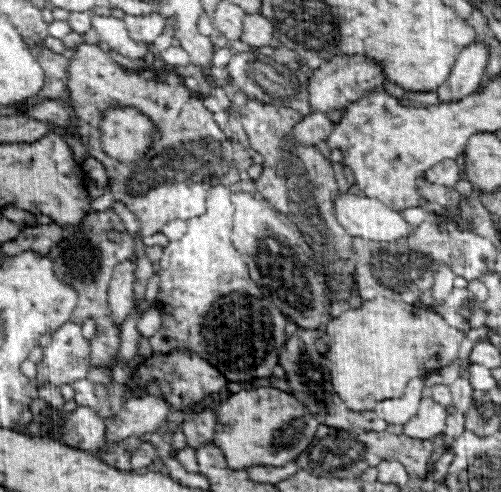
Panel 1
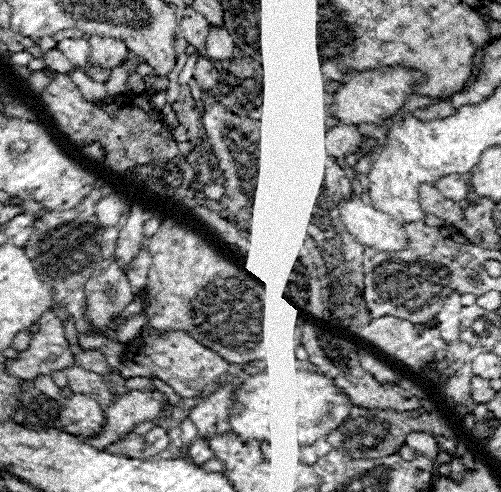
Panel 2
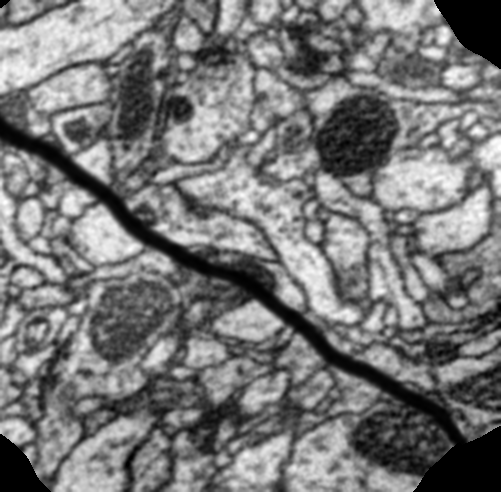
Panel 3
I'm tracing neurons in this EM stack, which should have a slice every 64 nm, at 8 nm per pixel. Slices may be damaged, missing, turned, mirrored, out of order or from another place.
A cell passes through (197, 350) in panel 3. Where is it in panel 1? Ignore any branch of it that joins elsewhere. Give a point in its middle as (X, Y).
(388, 146)

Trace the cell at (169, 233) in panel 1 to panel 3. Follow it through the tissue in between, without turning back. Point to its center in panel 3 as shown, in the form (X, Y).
(314, 229)

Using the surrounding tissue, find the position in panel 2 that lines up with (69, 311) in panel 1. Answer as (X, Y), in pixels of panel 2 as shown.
(51, 301)

